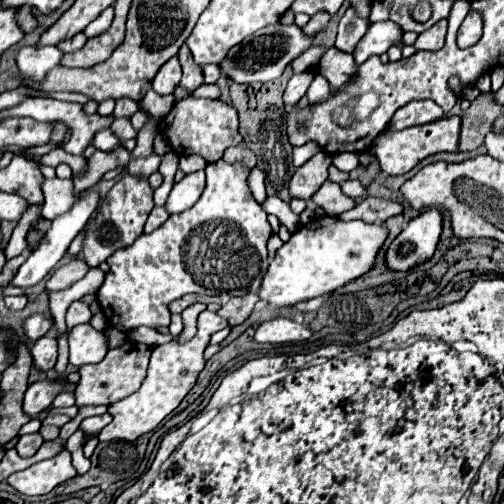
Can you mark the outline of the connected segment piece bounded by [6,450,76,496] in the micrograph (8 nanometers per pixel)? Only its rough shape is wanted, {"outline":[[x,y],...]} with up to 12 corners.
{"outline":[[70,452],[14,472],[6,482],[20,494],[42,496],[72,480]]}

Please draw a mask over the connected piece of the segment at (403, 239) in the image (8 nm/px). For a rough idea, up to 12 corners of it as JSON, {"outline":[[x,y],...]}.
{"outline":[[432,208],[408,222],[390,244],[392,270],[428,262],[442,214]]}

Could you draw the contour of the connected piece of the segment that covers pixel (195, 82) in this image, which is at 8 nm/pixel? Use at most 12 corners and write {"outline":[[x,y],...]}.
{"outline":[[186,44],[178,60],[182,80],[176,102],[188,98],[202,84],[202,68],[194,64]]}

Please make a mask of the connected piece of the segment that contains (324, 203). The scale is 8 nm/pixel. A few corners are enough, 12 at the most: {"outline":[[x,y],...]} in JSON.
{"outline":[[330,182],[312,196],[328,216],[356,206],[340,186]]}

